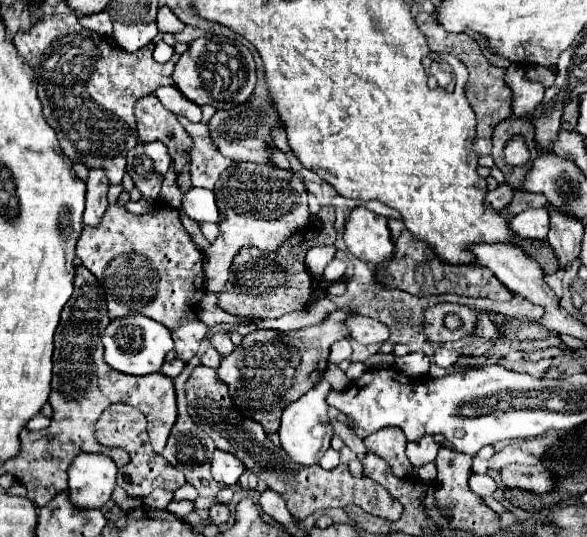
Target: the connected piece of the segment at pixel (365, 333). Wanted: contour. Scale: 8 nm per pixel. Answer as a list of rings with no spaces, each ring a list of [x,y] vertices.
[[[352,314],[346,320],[346,326],[350,330],[350,338],[358,340],[360,344],[382,344],[390,338],[390,330],[386,324],[360,314]]]

